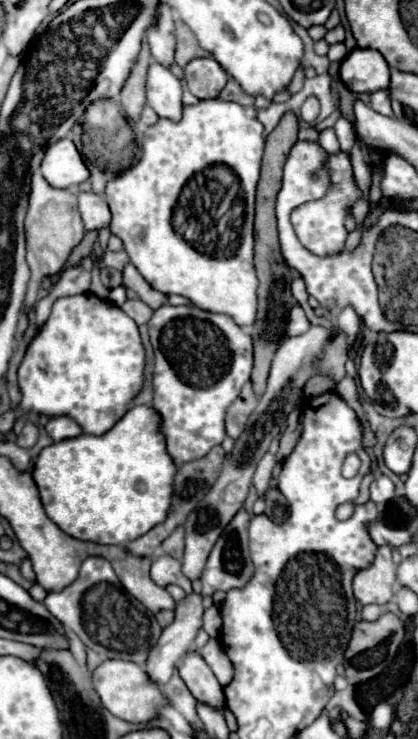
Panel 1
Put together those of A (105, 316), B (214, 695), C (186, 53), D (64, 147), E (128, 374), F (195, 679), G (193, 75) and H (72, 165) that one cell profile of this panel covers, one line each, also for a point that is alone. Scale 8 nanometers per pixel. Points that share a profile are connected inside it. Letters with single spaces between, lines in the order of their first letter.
A E
B F
C
D H
G

